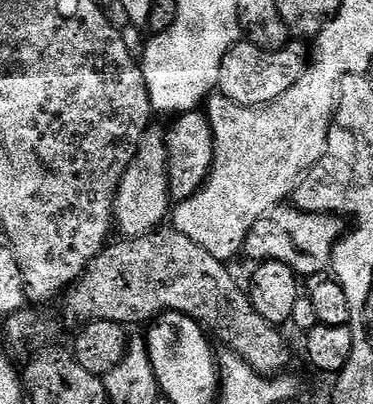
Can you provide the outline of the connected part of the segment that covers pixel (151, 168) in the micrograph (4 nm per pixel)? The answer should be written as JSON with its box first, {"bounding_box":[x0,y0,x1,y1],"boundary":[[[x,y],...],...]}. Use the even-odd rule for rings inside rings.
{"bounding_box":[113,125,171,239],"boundary":[[[157,125],[150,126],[141,138],[139,149],[131,165],[123,173],[113,204],[115,227],[122,236],[138,239],[149,231],[156,231],[166,222],[171,211],[169,197],[169,150],[165,144],[166,132]]]}

